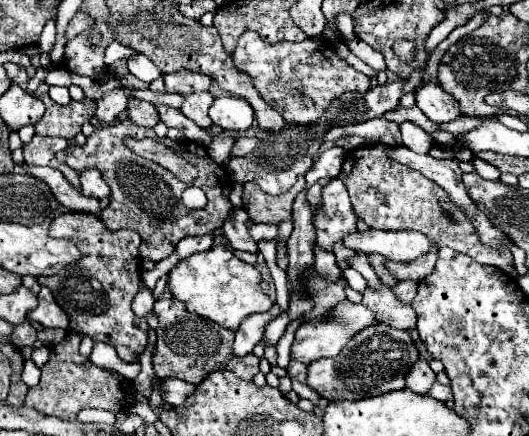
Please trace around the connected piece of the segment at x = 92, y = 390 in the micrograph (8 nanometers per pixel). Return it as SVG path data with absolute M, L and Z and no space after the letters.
M67 332L63 342L51 348L51 358L41 368L41 382L29 388L25 406L37 408L41 414L57 416L63 420L75 420L75 414L83 408L103 408L117 414L127 406L125 388L117 382L117 378L109 370L95 368L95 364L85 362L79 356L80 342L79 334Z

